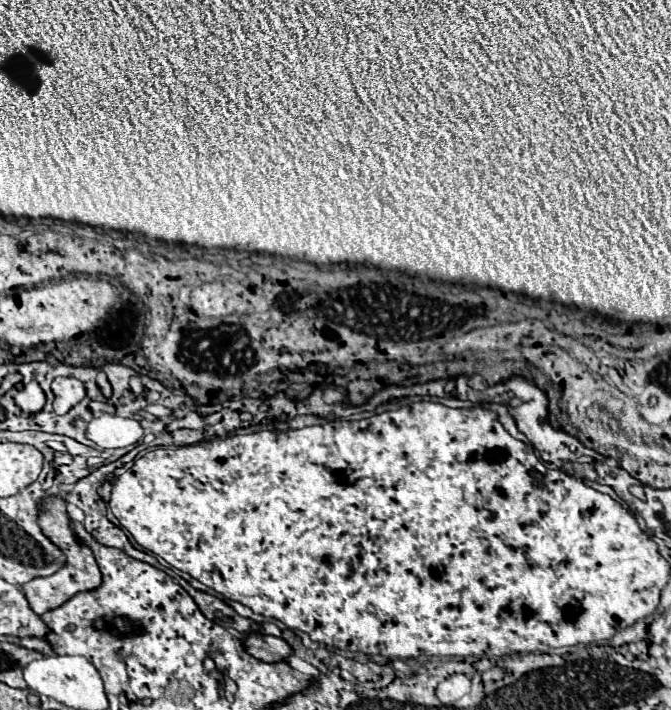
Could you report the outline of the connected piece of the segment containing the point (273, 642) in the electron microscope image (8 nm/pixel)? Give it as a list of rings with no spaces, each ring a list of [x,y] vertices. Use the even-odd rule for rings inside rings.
[[[247,633],[245,641],[245,651],[251,653],[253,657],[273,663],[273,661],[281,661],[287,659],[291,655],[291,647],[273,635],[263,635],[263,633]]]

